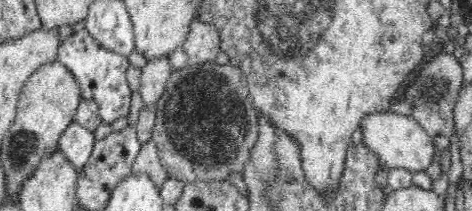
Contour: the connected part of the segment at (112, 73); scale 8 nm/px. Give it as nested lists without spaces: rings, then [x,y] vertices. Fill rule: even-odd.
[[[81,29],[81,31],[75,31],[69,35],[60,44],[58,60],[74,73],[82,93],[82,99],[94,101],[99,106],[103,123],[112,124],[115,119],[128,115],[132,91],[125,78],[125,71],[129,67],[127,56],[102,47],[87,29]]]

